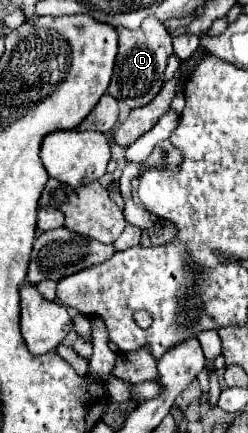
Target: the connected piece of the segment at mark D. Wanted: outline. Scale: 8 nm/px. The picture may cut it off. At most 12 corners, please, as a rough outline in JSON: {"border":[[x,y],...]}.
{"border":[[160,20],[118,30],[108,94],[146,106],[164,84],[172,36]]}

